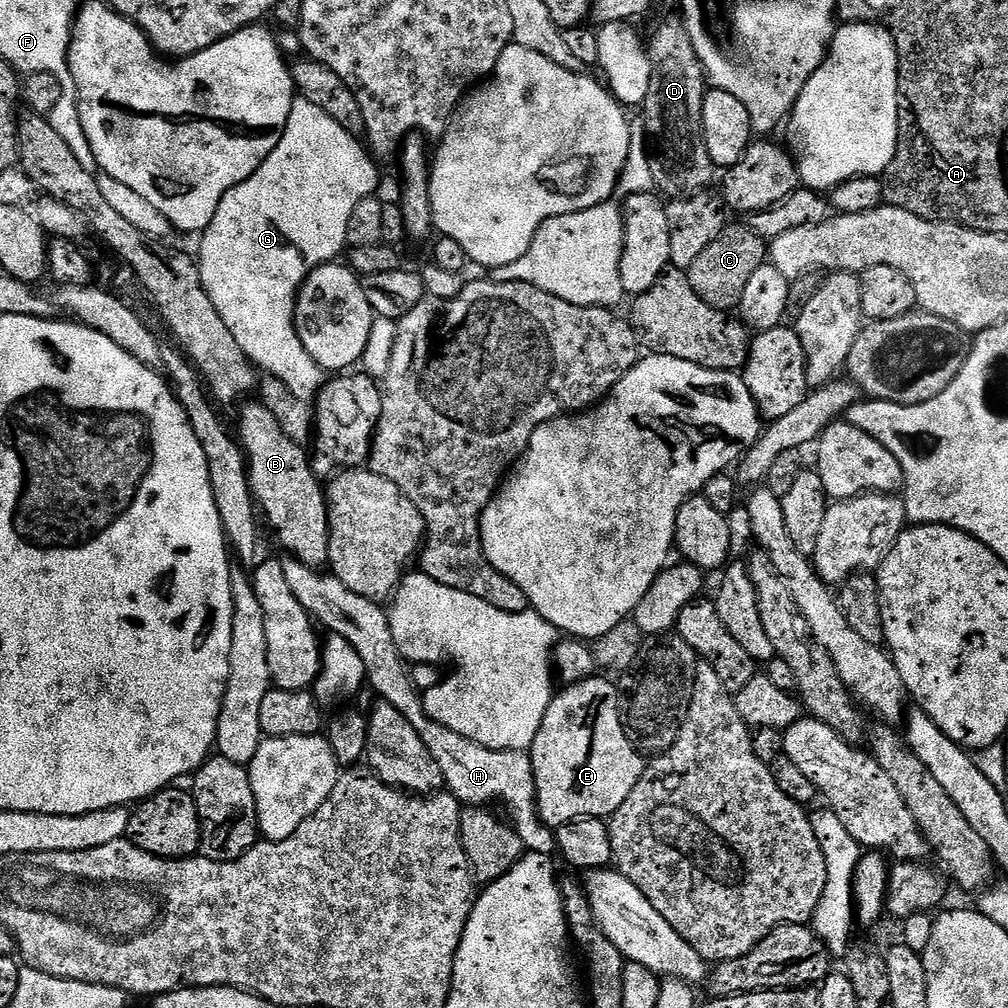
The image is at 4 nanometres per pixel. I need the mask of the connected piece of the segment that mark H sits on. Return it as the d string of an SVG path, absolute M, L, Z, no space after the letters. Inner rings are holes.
M288 558L283 563L286 581L311 619L321 629L329 628L329 633L346 638L346 642L358 650L362 666L366 666L367 687L372 687L380 700L390 702L390 706L394 706L394 710L398 710L406 717L406 722L418 730L418 738L426 742L430 758L434 758L434 762L438 762L438 770L442 770L444 788L450 795L464 806L492 806L495 800L505 800L512 811L511 819L525 849L543 856L552 856L556 852L556 833L541 822L536 810L536 783L531 755L527 751L490 750L434 722L434 718L424 712L421 689L416 689L408 673L409 665L394 642L388 612L380 609L383 607L377 601L362 598L362 594L354 594L354 590L346 590L346 586L342 586L336 576L311 568L300 560Z

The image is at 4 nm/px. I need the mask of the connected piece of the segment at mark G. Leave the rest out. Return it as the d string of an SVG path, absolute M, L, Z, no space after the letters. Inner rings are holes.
M297 98L292 102L290 118L286 122L286 130L282 134L278 146L274 146L274 150L268 155L266 162L262 162L262 166L258 166L258 170L254 174L250 174L250 178L246 178L246 182L234 186L234 190L230 190L224 195L222 202L218 202L218 210L214 210L214 218L210 222L210 226L199 237L198 263L202 274L202 286L206 286L206 294L210 294L210 302L214 302L218 314L222 314L222 322L226 322L226 326L230 326L230 334L234 334L238 346L242 346L242 350L249 360L261 373L278 378L291 393L298 394L298 398L303 400L311 401L316 393L324 387L326 372L314 362L314 358L310 358L310 354L306 354L306 346L302 346L296 333L296 296L300 293L304 279L313 270L320 267L321 264L333 263L339 257L336 255L340 251L342 251L341 253L345 251L348 243L346 226L350 226L350 214L354 214L354 206L358 206L358 202L362 202L362 198L377 195L376 187L380 184L380 172L376 167L378 167L377 161L373 159L367 147L357 137L346 134L346 130L342 130L342 126L338 126L338 122L334 122L334 118L330 118L330 114L326 114L326 110L318 110L318 106L314 106L314 102Z

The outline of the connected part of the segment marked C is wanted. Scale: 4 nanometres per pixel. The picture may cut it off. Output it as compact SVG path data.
M728 226L718 238L714 238L714 242L710 242L710 246L706 246L706 250L702 250L702 254L698 254L698 258L694 258L694 262L686 271L690 286L694 286L694 294L698 294L698 298L702 298L702 302L721 310L732 310L739 305L742 292L747 282L753 277L754 272L765 267L765 264L766 242L764 239L750 231L747 226L740 226L740 228Z

